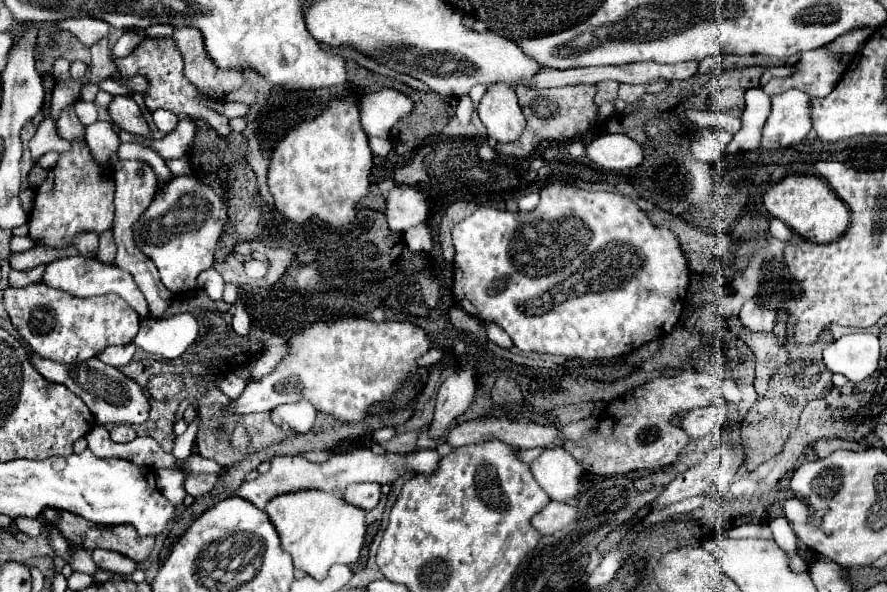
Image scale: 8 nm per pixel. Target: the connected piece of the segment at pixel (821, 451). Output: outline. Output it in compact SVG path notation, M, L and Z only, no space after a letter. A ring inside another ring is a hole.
M820 439L814 443L814 449L818 453L820 459L828 457L830 453L838 451L838 449L852 449L852 451L860 451L860 449L866 449L864 443L858 443L858 441L844 441L844 439Z

